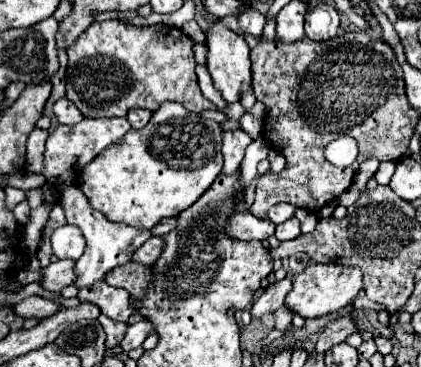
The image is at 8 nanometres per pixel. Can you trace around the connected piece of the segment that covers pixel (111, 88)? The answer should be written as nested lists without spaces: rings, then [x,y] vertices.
[[[118,19],[106,23],[92,23],[80,37],[74,41],[72,47],[66,49],[68,53],[68,71],[66,71],[66,91],[68,99],[84,111],[86,117],[126,117],[126,111],[132,107],[142,107],[148,111],[156,111],[166,101],[182,103],[192,113],[202,113],[204,109],[216,109],[200,91],[198,79],[194,73],[194,41],[182,33],[180,29],[156,25],[156,27],[138,27]]]

